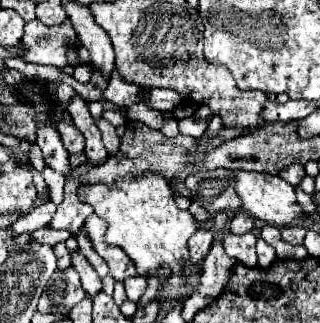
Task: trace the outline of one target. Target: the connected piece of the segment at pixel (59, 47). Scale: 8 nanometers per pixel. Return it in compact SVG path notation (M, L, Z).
M39 20L25 24L25 34L21 40L19 56L31 64L49 64L63 68L65 66L65 38L77 40L73 26L67 24L61 28L49 28Z

